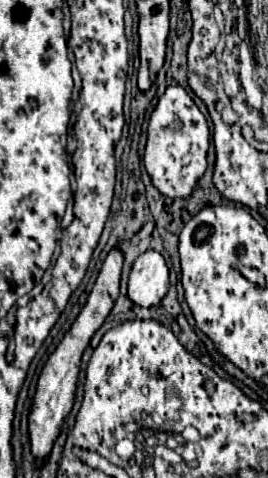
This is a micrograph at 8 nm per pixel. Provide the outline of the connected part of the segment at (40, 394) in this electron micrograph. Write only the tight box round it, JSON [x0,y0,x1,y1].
[30,250,122,460]

